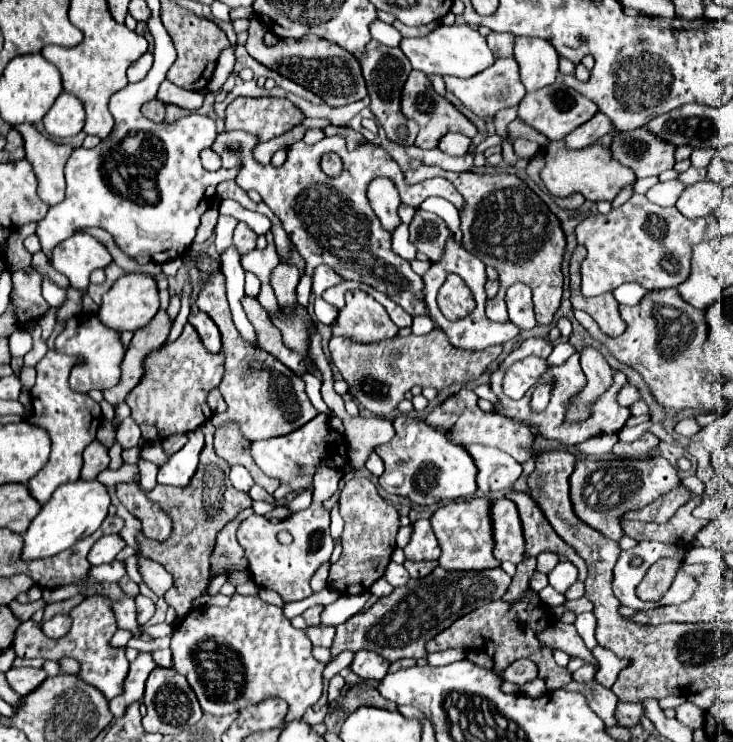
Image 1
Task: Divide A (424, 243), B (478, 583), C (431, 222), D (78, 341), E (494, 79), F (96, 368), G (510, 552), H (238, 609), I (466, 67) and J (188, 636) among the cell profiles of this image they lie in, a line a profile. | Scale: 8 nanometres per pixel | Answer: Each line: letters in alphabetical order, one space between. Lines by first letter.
A C
B
D F
E
G
H J
I

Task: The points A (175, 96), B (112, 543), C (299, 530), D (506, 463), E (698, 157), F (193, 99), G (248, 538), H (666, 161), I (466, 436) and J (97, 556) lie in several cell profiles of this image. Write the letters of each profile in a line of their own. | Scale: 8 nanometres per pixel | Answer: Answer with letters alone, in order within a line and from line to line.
A F
B J
C G
D
E
H
I

